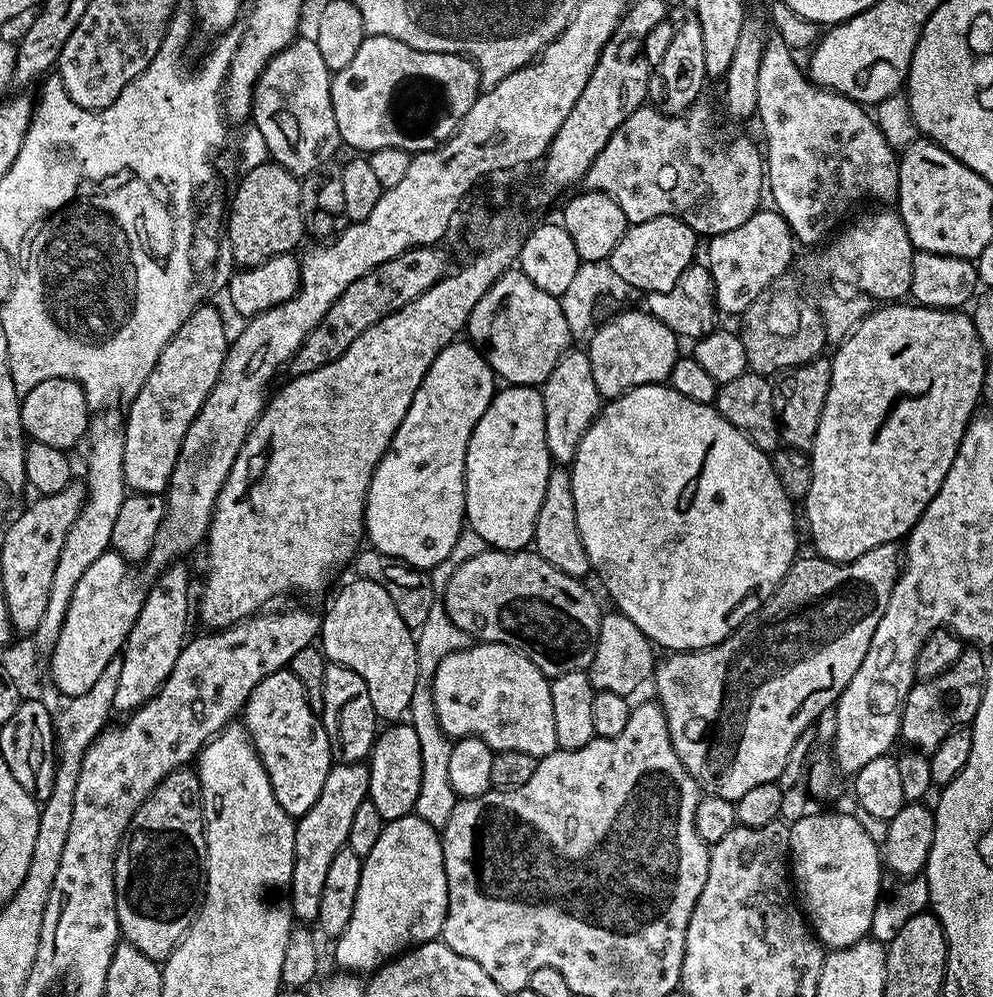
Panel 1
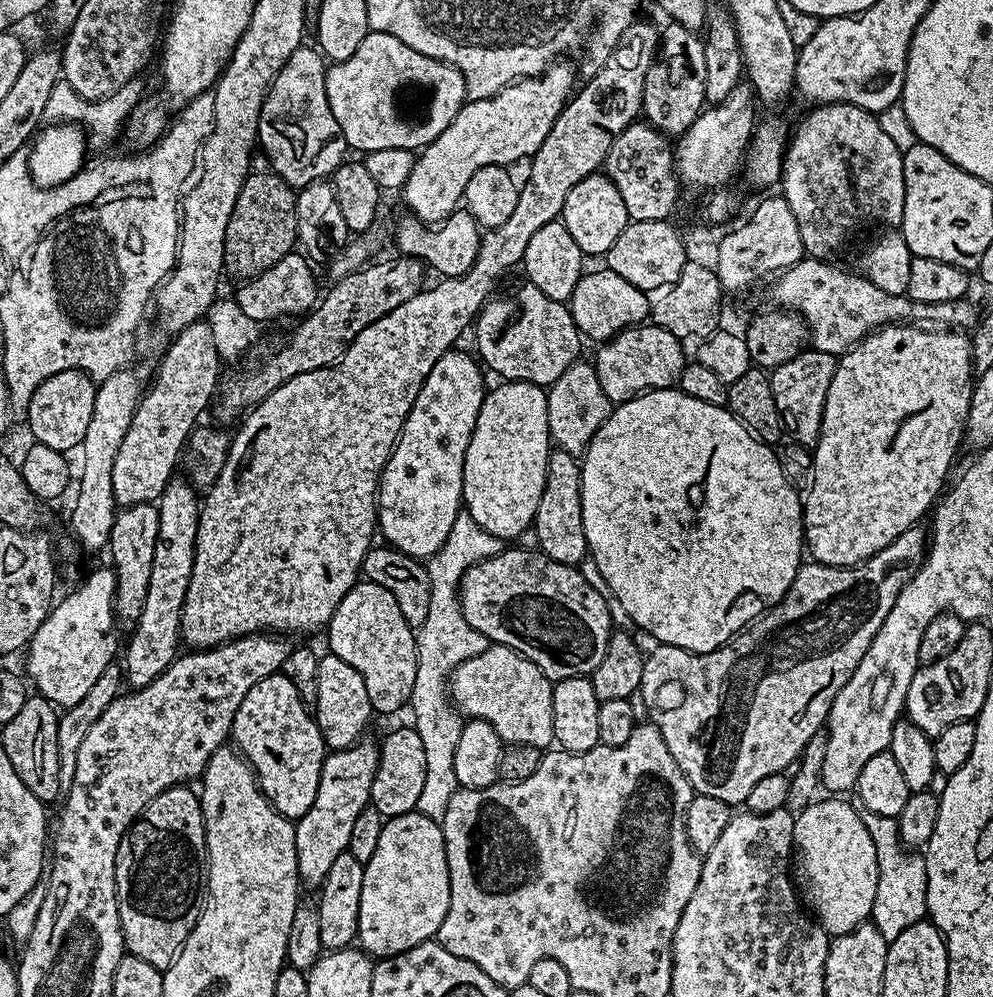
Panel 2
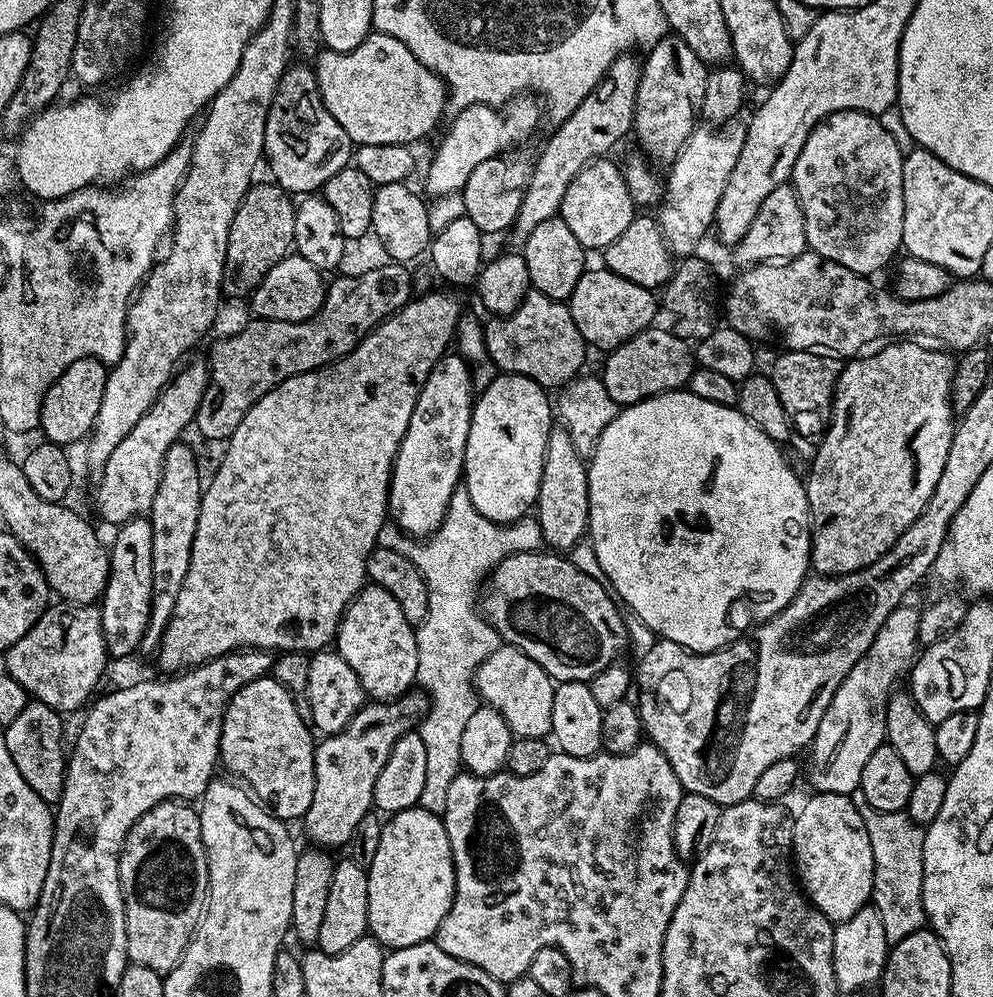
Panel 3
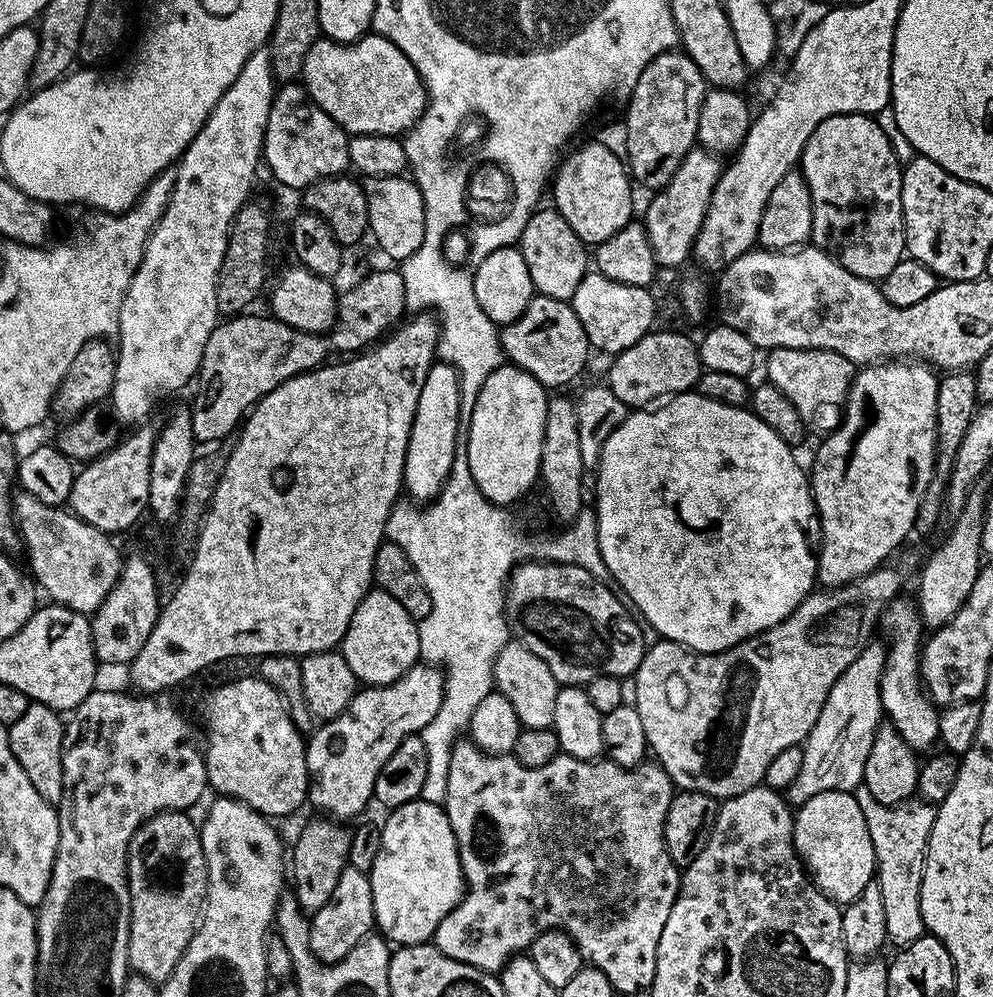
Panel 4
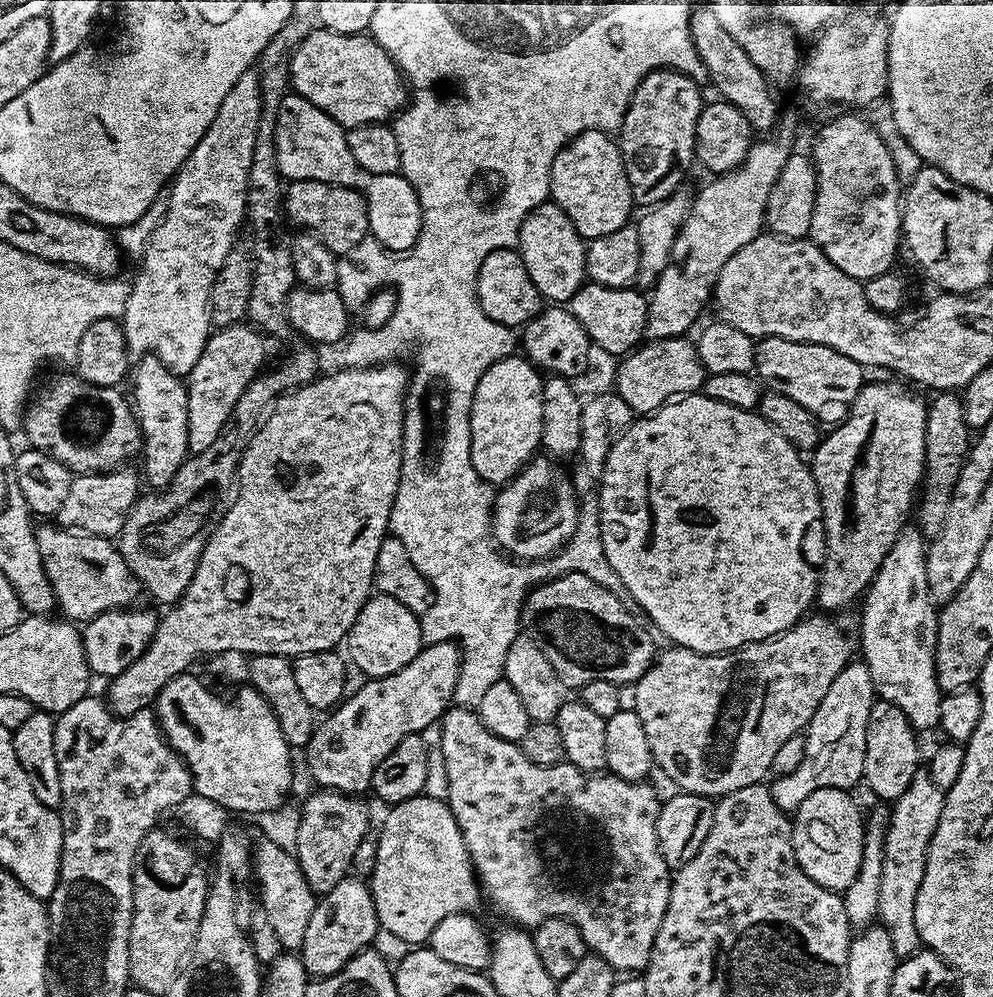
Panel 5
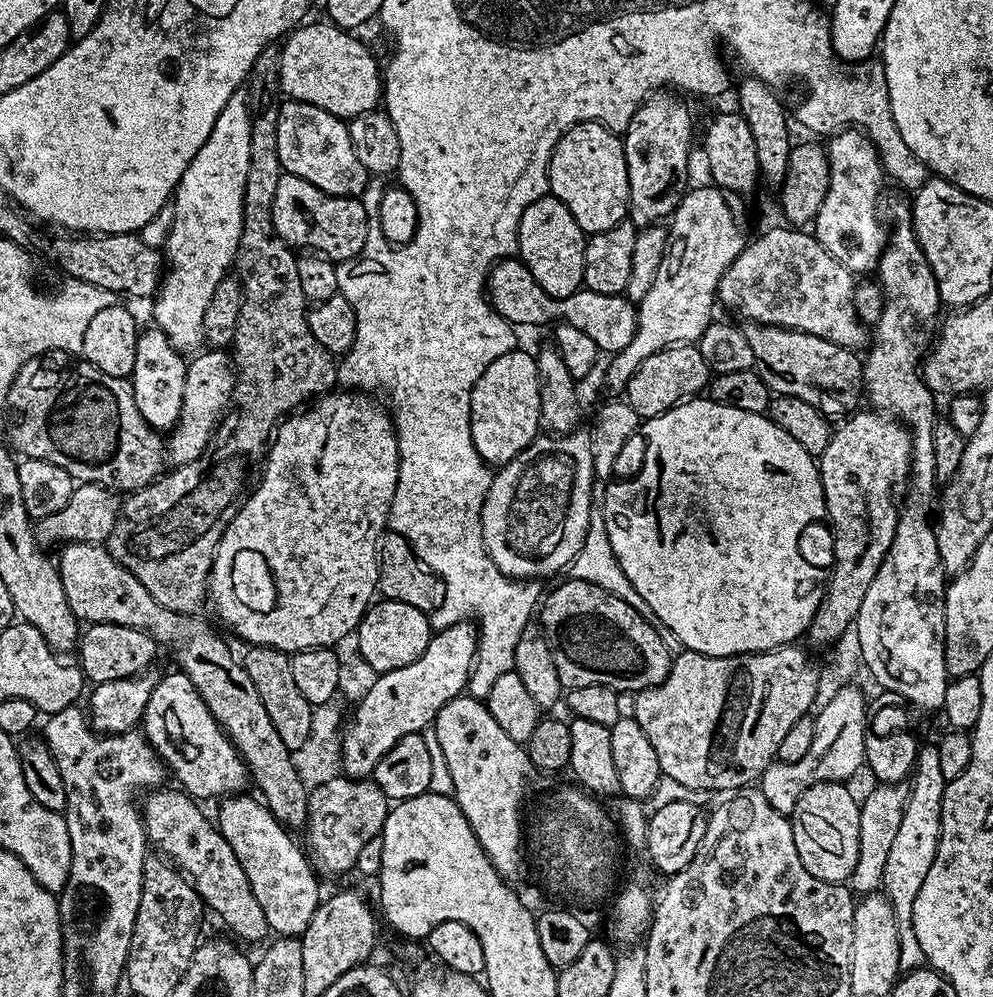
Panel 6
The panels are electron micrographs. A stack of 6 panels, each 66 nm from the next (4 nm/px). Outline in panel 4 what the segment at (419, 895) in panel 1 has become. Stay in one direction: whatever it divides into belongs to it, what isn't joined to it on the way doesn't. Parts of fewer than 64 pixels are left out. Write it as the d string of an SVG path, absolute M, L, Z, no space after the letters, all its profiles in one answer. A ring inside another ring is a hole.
M411 800L391 809L382 820L378 858L370 873L374 894L375 927L379 935L396 946L423 944L436 935L438 922L459 906L466 891L464 871L460 865L460 851L456 845L456 835L448 821L448 814L438 804L425 800Z

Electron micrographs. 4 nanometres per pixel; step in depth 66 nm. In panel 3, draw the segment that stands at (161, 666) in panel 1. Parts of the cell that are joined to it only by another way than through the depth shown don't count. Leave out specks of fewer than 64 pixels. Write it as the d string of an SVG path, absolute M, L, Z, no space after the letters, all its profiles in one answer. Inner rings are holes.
M177 442L174 446L170 446L170 450L166 450L166 458L162 462L162 478L158 482L158 494L154 494L154 506L148 511L146 517L152 523L152 545L150 546L150 582L152 583L152 601L150 602L150 614L148 615L148 625L146 626L146 634L142 634L142 642L139 651L155 653L159 649L162 642L162 634L166 630L166 626L170 622L170 618L174 614L174 602L178 602L178 593L182 590L182 582L186 582L186 570L190 570L190 554L194 546L194 534L198 530L198 510L200 509L200 498L202 495L202 480L200 484L200 464L196 461L196 456L192 453L192 448L185 442Z

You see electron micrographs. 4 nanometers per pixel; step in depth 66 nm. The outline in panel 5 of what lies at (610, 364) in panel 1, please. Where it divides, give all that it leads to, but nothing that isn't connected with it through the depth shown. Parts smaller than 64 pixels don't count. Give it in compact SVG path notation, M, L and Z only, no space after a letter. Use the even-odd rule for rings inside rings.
M684 336L669 340L648 340L628 352L616 368L616 395L630 406L633 414L651 414L665 404L682 396L699 393L704 387L706 373L695 343Z

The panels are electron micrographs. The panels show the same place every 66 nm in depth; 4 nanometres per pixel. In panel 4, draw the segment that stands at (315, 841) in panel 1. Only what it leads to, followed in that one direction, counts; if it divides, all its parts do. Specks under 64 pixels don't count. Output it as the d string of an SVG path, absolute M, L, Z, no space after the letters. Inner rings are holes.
M418 662L402 678L398 678L392 684L379 686L364 686L357 691L355 698L338 714L338 718L323 721L307 737L306 740L306 766L308 767L308 779L310 787L308 800L317 808L317 813L331 818L337 822L355 821L360 811L374 800L374 782L378 782L378 774L390 754L402 746L407 736L414 736L421 732L438 714L438 706L442 706L444 697L444 674L439 667L427 662Z

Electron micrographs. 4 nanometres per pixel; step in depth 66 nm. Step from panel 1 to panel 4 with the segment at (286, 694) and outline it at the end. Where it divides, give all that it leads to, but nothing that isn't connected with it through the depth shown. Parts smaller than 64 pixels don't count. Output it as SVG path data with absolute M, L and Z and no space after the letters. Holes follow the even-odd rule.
M256 674L240 676L229 684L220 685L204 700L204 724L208 727L208 741L203 741L202 751L211 791L230 800L241 800L255 812L269 818L288 816L306 804L310 787L306 740L294 726L288 708L274 686Z

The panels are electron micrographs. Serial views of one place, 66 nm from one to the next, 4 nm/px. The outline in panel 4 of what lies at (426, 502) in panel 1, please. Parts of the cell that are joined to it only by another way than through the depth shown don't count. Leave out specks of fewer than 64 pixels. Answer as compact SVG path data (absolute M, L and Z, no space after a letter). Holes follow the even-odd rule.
M443 362L433 363L432 369L426 374L426 382L422 382L422 394L418 394L418 410L414 414L414 422L408 439L406 462L404 463L404 487L413 501L431 502L436 495L444 489L448 481L450 470L454 466L458 455L457 449L452 449L452 444L462 440L462 417L460 415L460 376L456 370Z

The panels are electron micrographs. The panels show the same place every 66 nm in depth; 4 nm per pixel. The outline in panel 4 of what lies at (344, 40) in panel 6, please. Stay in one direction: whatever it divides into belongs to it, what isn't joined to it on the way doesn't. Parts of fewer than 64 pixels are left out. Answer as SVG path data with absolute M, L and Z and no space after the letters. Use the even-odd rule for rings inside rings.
M365 34L352 44L340 44L327 38L316 40L314 46L310 46L310 54L306 54L302 86L313 104L330 114L337 126L353 136L382 134L399 137L415 126L428 107L428 91L410 58L406 58L406 54L402 54L394 42L375 34Z

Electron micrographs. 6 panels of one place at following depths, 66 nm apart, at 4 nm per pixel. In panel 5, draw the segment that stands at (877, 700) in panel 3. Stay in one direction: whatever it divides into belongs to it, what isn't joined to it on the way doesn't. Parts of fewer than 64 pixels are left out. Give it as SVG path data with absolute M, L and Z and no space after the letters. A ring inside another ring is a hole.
M850 662L830 682L826 698L814 710L814 718L808 723L804 745L806 754L802 766L794 774L777 776L771 781L774 802L786 814L795 813L796 809L814 794L814 790L823 788L842 788L852 790L856 783L861 783L863 759L866 758L866 730L870 722L870 710L877 699L876 687L870 678L868 665L863 662Z

